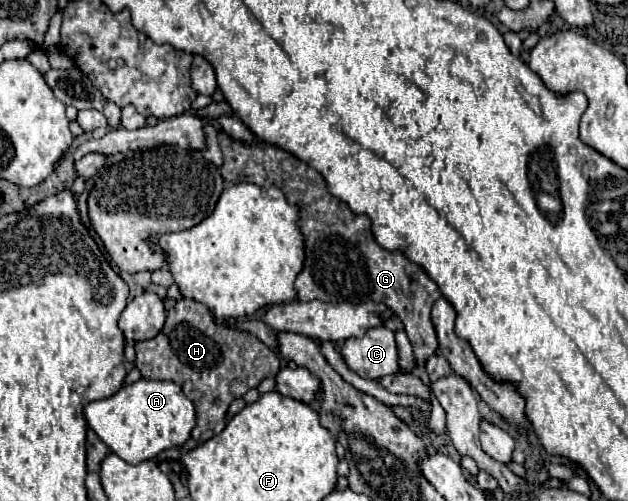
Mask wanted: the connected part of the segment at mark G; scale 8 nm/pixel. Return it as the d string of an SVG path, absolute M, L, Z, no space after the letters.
M219 133L219 141L221 141L221 151L225 157L225 163L221 167L221 175L225 181L233 181L233 183L253 183L253 185L275 185L279 187L289 203L299 205L301 209L301 231L305 235L305 267L299 273L297 281L295 281L295 289L297 289L297 299L299 301L333 301L333 303L365 303L365 301L383 301L387 307L393 309L393 313L403 321L405 325L405 333L413 345L415 357L419 367L425 367L425 361L435 353L437 349L437 335L435 335L435 327L431 323L431 307L433 303L441 297L439 287L433 279L429 279L429 275L417 267L415 263L411 263L401 251L387 251L381 245L375 243L373 233L371 233L371 221L367 215L355 215L347 209L347 205L343 205L343 201L339 201L337 197L333 197L327 191L325 179L319 171L311 169L307 163L299 161L295 155L273 147L273 145L247 145L247 143L233 143L231 137L227 133Z

